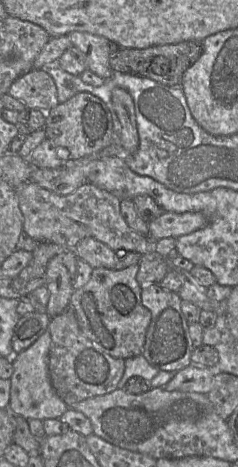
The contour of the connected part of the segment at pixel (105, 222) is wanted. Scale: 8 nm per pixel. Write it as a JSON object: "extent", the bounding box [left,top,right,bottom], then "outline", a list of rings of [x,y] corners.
{"extent":[16,181,153,253],"outline":[[[28,181],[16,188],[18,205],[23,215],[23,231],[37,242],[51,242],[74,249],[84,238],[94,238],[116,253],[153,251],[153,241],[130,228],[121,215],[120,201],[109,192],[86,182],[73,193],[59,195]]]}

